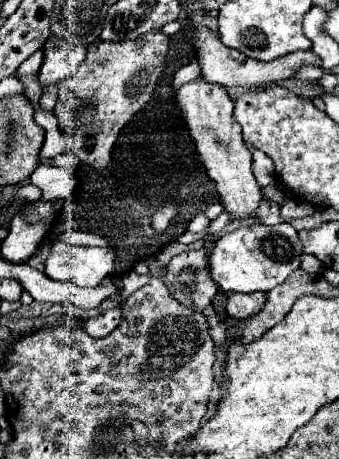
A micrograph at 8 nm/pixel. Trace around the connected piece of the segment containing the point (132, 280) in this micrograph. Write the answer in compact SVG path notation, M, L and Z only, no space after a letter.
M131 271L127 277L123 277L123 287L121 287L121 293L117 297L117 305L121 305L133 291L143 287L149 279L151 279L151 275L137 275L135 271Z

